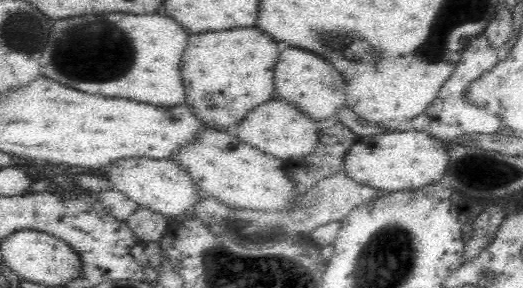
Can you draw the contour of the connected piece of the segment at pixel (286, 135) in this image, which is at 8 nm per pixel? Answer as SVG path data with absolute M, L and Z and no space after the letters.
M268 100L262 106L254 108L233 131L242 142L289 164L292 160L310 154L318 146L318 130L321 126L321 123L310 120L306 114L290 106L288 102Z

